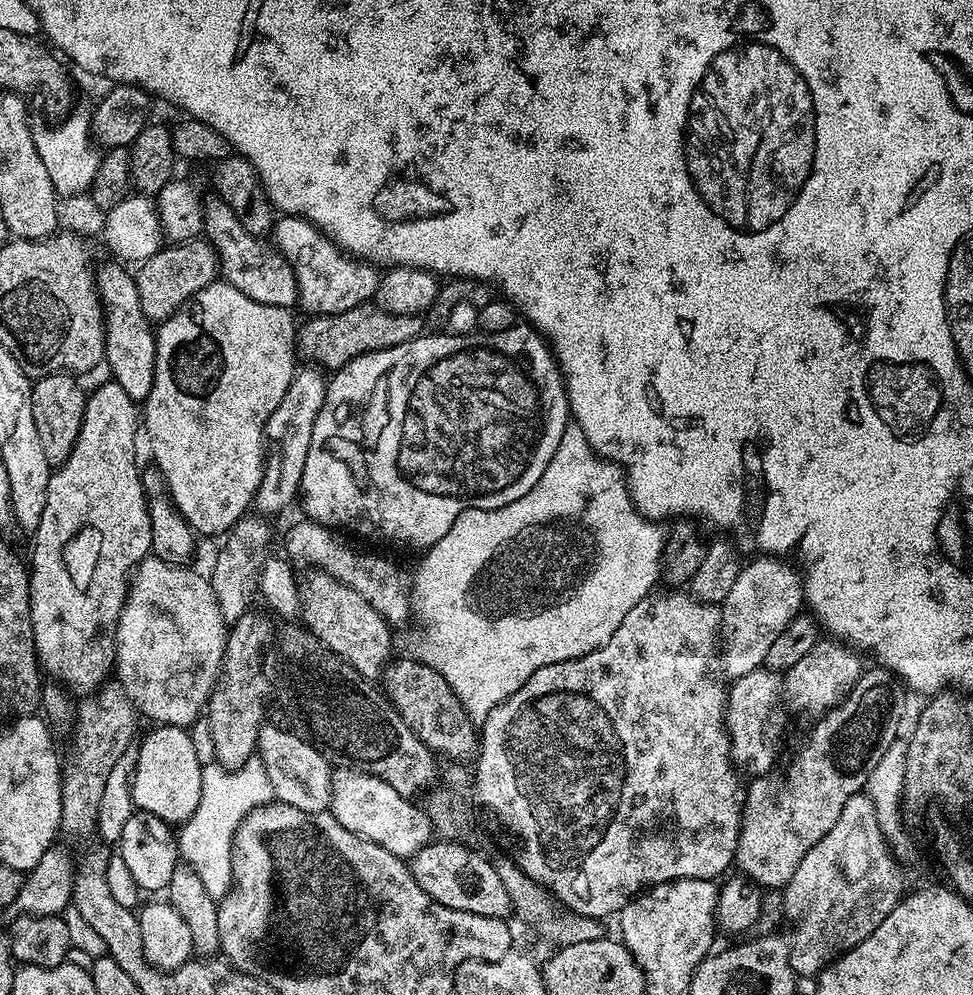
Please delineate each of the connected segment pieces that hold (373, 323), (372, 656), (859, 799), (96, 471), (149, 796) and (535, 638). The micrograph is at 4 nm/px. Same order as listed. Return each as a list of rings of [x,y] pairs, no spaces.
[[[375,302],[359,304],[342,314],[313,315],[305,324],[299,325],[296,334],[296,350],[305,361],[321,369],[339,370],[345,368],[354,358],[364,356],[367,352],[377,352],[402,342],[410,342],[415,336],[425,331],[419,315],[407,316],[394,314],[380,307]]]
[[[319,570],[305,573],[299,581],[299,619],[303,627],[330,651],[354,666],[354,670],[358,670],[365,680],[379,681],[393,655],[393,629],[388,621],[378,614],[378,610],[374,610],[374,606],[370,606],[370,602],[366,602],[366,598],[362,598],[362,594],[358,594],[358,590],[350,590],[350,586]]]
[[[867,794],[851,796],[846,804],[842,806],[842,812],[838,818],[838,822],[834,822],[834,828],[822,837],[822,839],[809,850],[806,856],[802,858],[798,870],[794,870],[794,878],[782,892],[782,895],[784,895],[785,910],[788,911],[790,915],[797,916],[796,940],[794,936],[790,944],[792,950],[792,971],[796,973],[797,977],[815,977],[817,974],[823,972],[837,956],[842,956],[854,946],[861,944],[861,942],[877,928],[882,922],[882,918],[886,918],[886,914],[890,914],[890,910],[894,910],[905,895],[906,887],[904,888],[904,880],[900,877],[900,872],[902,872],[901,865],[896,863],[896,857],[889,852],[888,844],[884,841],[884,830],[879,828],[878,818],[875,816],[875,802]]]
[[[115,382],[100,384],[87,397],[84,405],[84,421],[78,434],[78,442],[74,442],[74,450],[70,450],[70,458],[53,471],[48,489],[46,490],[46,506],[42,509],[42,522],[38,522],[34,533],[36,545],[32,548],[32,564],[30,562],[30,579],[28,593],[30,594],[30,618],[36,643],[36,658],[45,673],[48,672],[53,681],[67,688],[69,693],[91,694],[109,679],[116,663],[116,627],[128,597],[130,577],[135,570],[152,552],[151,518],[148,513],[148,497],[141,480],[141,469],[136,468],[136,424],[138,428],[138,404],[122,390]]]
[[[157,725],[153,729],[136,748],[136,766],[132,774],[133,805],[169,825],[178,826],[192,816],[201,801],[203,766],[198,762],[187,729],[172,725]]]
[[[574,422],[568,423],[562,434],[562,442],[558,442],[558,450],[554,450],[554,458],[550,458],[550,466],[542,470],[542,478],[534,482],[534,490],[530,494],[522,494],[518,502],[510,502],[494,510],[471,508],[456,519],[454,526],[446,530],[446,535],[438,538],[434,546],[423,553],[420,565],[410,576],[410,612],[421,624],[420,639],[416,642],[415,659],[426,666],[433,667],[442,674],[450,688],[460,699],[469,719],[476,726],[483,725],[484,720],[514,690],[518,690],[530,678],[530,674],[542,666],[550,666],[558,662],[573,660],[579,656],[590,654],[598,646],[602,646],[622,626],[622,618],[638,606],[657,587],[656,579],[662,576],[662,561],[666,541],[665,529],[657,521],[649,520],[632,503],[632,495],[628,493],[628,478],[623,468],[613,460],[597,456],[596,451],[586,442],[586,434]]]

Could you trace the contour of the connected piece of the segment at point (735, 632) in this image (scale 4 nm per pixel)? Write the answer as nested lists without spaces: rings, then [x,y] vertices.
[[[760,554],[743,565],[740,573],[734,581],[734,586],[730,589],[730,594],[722,604],[720,610],[720,626],[722,629],[722,651],[718,656],[718,664],[724,667],[724,672],[728,675],[729,681],[734,681],[740,676],[750,674],[756,668],[761,667],[766,658],[766,653],[770,651],[770,646],[777,640],[778,634],[786,630],[786,626],[792,621],[793,616],[801,611],[804,604],[804,586],[802,576],[787,564],[787,559],[776,554]]]

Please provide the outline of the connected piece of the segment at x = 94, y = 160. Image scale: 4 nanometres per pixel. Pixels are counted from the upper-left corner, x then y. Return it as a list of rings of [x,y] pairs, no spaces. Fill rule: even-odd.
[[[76,110],[53,124],[56,124],[53,128],[37,127],[32,133],[38,158],[42,158],[42,166],[46,166],[46,174],[50,174],[50,182],[61,197],[73,198],[87,193],[100,169],[102,155],[101,149],[92,139],[89,113]]]

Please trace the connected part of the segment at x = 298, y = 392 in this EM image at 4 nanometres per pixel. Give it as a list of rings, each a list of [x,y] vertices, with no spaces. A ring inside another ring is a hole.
[[[316,366],[304,367],[293,376],[286,394],[282,394],[282,402],[278,402],[278,410],[274,410],[264,424],[264,473],[256,491],[254,508],[268,518],[282,511],[292,499],[297,499],[302,470],[306,470],[306,454],[310,454],[310,438],[314,438],[314,422],[326,398],[328,380],[325,373]]]

